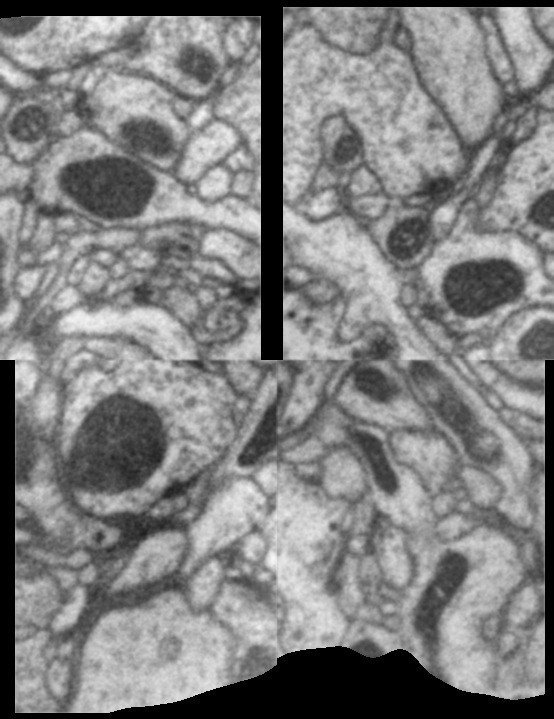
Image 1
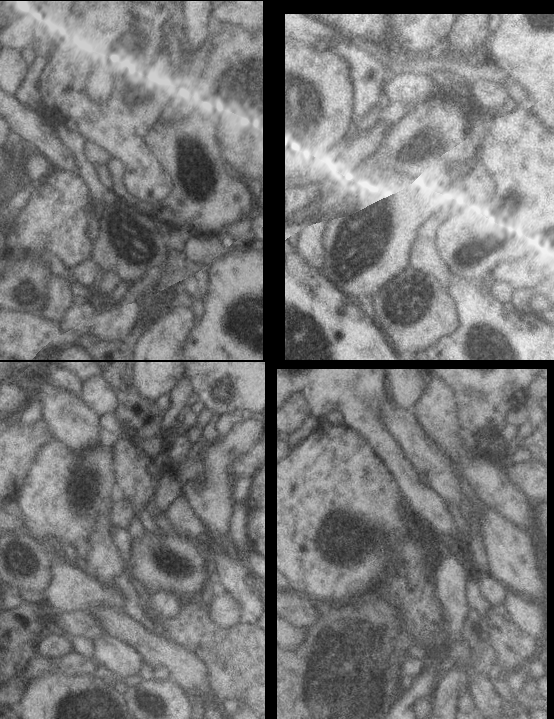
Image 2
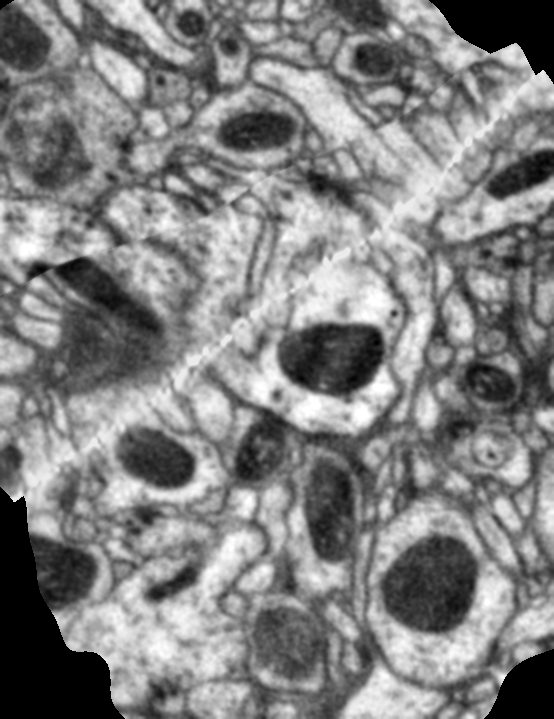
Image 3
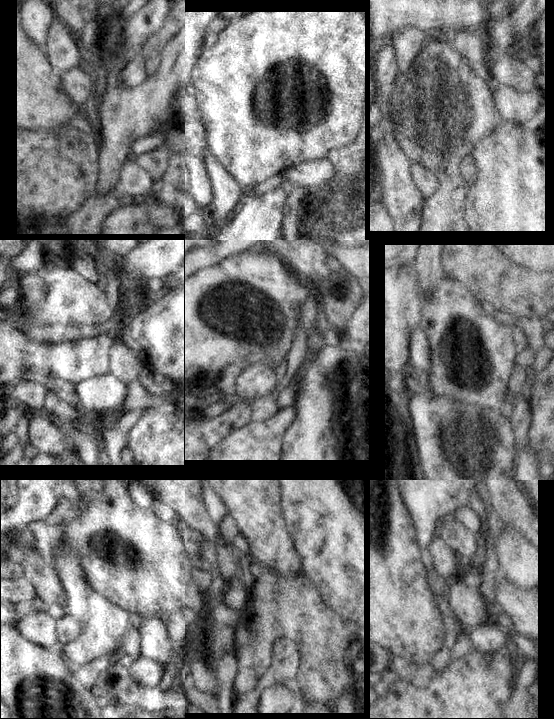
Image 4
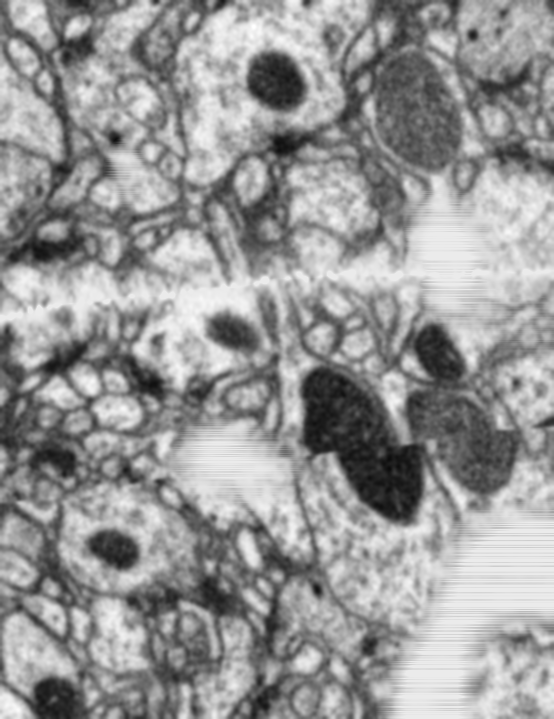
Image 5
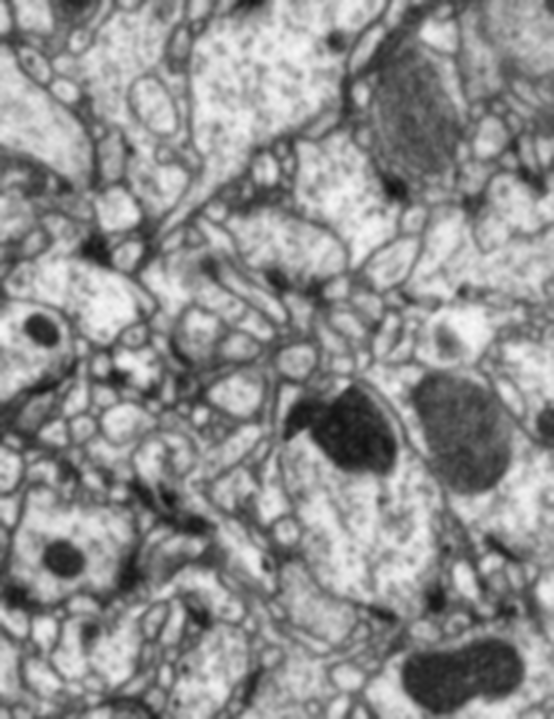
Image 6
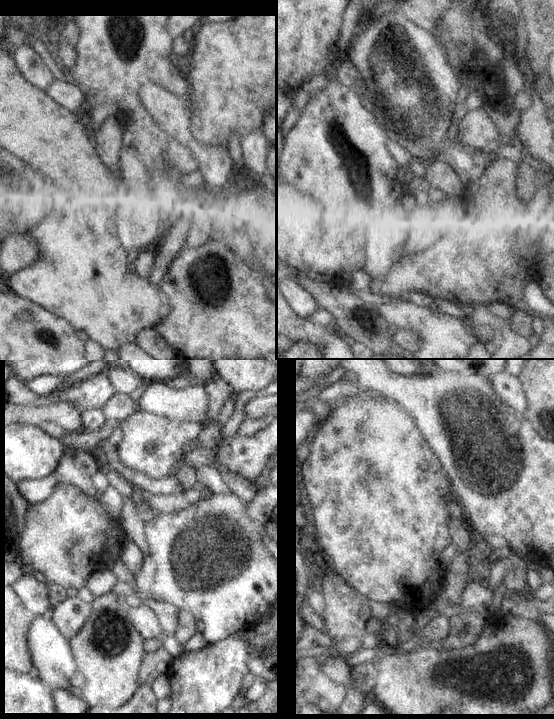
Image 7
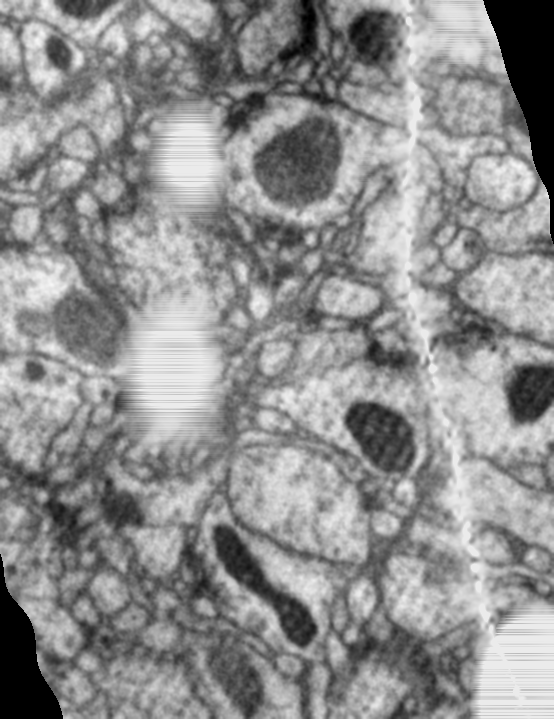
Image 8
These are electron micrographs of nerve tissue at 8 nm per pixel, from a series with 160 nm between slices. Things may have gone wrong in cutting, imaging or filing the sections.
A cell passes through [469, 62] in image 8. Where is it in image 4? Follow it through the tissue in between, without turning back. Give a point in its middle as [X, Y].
[39, 628]

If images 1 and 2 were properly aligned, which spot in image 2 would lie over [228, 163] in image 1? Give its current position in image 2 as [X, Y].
[73, 371]

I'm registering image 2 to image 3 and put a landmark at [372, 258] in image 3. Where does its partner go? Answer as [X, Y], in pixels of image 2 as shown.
[172, 387]

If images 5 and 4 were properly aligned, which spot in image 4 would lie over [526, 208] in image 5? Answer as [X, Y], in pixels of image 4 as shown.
[538, 197]

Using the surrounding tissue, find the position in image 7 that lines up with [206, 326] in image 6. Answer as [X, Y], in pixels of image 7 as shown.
[225, 331]

